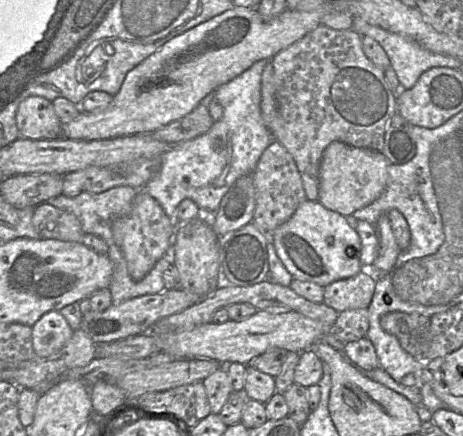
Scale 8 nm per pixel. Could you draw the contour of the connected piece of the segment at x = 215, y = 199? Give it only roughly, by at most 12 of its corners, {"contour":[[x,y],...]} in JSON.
{"contour":[[259,60],[219,86],[222,118],[174,144],[141,189],[211,220],[274,139]]}

